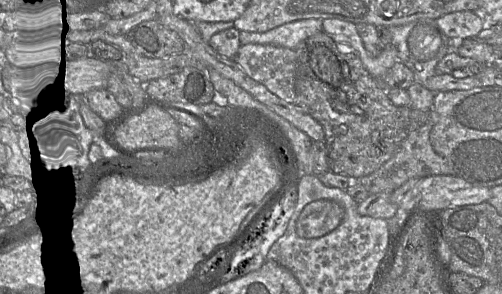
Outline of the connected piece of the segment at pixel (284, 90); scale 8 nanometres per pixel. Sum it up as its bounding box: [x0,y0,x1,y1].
[235,43,298,103]

